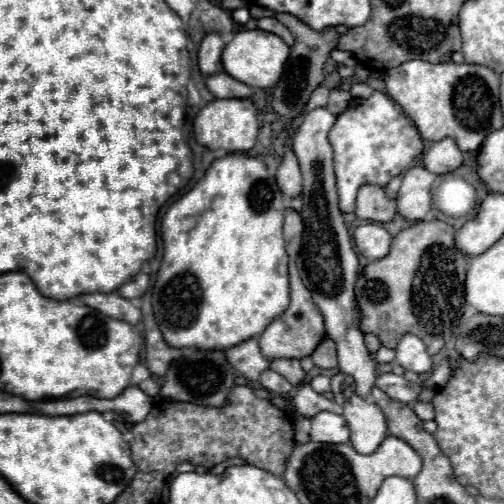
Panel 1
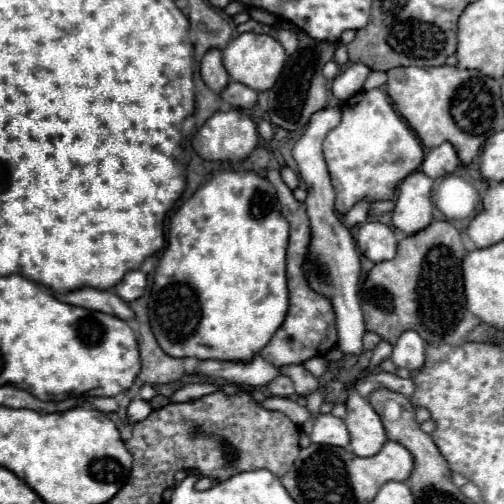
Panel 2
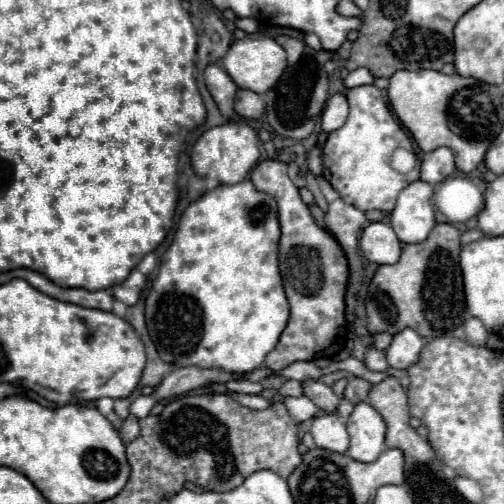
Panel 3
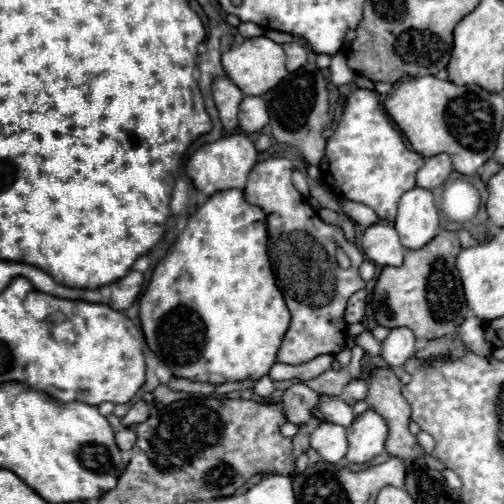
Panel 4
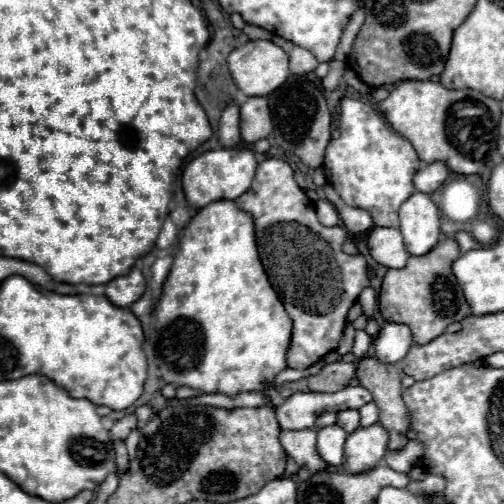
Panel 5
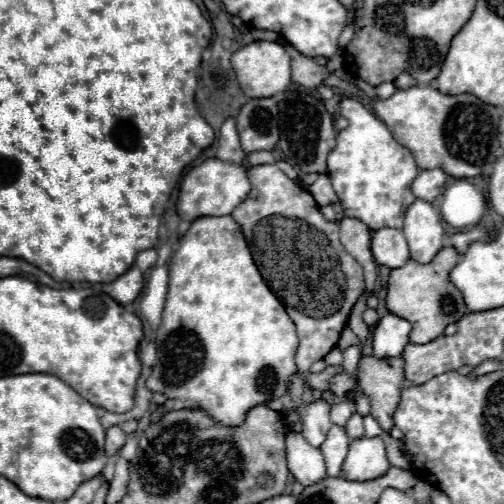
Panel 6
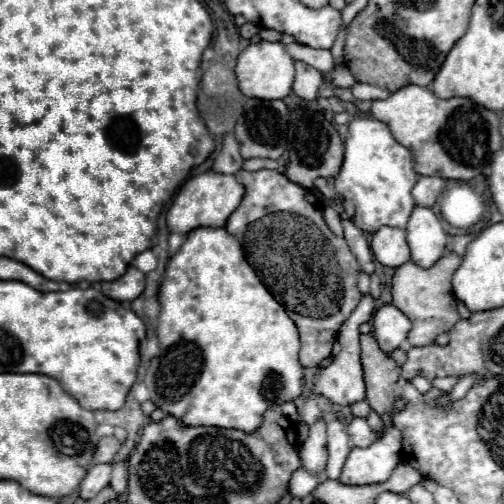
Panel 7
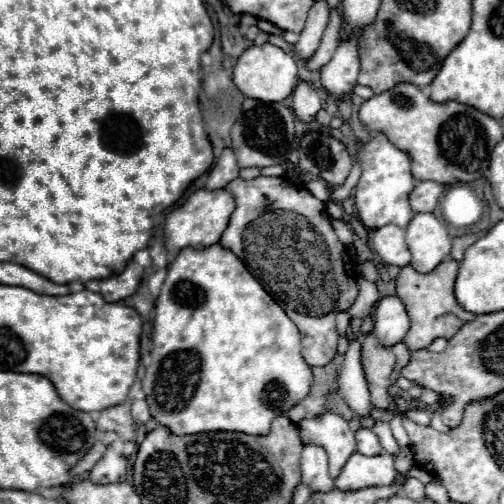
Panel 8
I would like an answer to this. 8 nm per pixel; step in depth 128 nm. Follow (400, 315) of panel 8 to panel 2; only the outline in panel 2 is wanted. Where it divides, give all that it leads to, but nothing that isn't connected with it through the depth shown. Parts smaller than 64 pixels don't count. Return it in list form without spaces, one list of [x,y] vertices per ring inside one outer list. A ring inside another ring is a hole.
[[[408,330],[394,344],[394,352],[392,352],[390,360],[398,368],[408,368],[408,370],[416,372],[424,366],[424,350],[426,350],[426,342],[420,338],[420,334]]]

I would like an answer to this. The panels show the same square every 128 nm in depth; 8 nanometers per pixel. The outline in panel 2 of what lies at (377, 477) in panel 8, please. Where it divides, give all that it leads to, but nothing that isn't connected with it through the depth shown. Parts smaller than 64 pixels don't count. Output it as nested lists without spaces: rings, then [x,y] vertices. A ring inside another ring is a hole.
[[[352,384],[348,386],[344,422],[350,432],[350,450],[356,456],[374,456],[388,440],[380,416],[374,412],[370,402],[354,390]]]

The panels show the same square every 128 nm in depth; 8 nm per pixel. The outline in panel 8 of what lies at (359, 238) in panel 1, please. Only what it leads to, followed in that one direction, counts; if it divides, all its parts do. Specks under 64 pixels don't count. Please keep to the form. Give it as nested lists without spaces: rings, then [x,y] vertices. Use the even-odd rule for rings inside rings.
[[[392,224],[382,226],[374,230],[372,250],[382,258],[382,262],[402,268],[410,264],[410,252],[408,252],[404,236],[406,236],[406,230],[400,226],[392,226]]]

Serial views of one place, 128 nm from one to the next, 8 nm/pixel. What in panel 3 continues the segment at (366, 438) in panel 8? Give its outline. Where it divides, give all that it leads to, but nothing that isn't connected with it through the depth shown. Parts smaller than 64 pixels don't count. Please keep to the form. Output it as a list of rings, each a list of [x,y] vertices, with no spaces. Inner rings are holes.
[[[302,380],[302,388],[304,388],[304,396],[308,396],[320,410],[324,412],[334,412],[338,402],[340,402],[340,396],[336,396],[332,392],[330,386],[326,386],[324,382],[320,380]]]

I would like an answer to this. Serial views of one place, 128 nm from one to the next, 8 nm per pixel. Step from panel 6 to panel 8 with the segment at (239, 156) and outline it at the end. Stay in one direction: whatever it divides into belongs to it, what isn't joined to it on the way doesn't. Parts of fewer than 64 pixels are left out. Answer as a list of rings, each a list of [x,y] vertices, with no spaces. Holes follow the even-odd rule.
[[[224,148],[222,156],[214,162],[214,166],[210,168],[210,174],[208,174],[208,182],[206,182],[206,188],[208,190],[218,190],[218,188],[224,188],[228,182],[232,182],[234,178],[238,178],[238,164],[236,164],[236,156],[232,152],[232,148]]]

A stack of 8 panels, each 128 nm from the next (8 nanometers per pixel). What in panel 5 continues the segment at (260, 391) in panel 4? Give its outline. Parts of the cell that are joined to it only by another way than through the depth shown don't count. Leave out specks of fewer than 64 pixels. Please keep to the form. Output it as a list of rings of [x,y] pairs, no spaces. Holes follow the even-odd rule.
[[[320,360],[318,364],[314,364],[312,368],[306,368],[306,370],[290,370],[290,368],[286,368],[274,378],[274,388],[280,388],[282,382],[290,382],[290,380],[298,380],[298,378],[306,378],[310,374],[316,374],[316,372],[322,370],[322,366],[324,366],[324,361]]]

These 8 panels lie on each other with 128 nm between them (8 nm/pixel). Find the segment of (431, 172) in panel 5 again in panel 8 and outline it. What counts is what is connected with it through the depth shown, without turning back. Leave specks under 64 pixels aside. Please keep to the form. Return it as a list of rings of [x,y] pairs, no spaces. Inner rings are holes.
[[[432,180],[418,182],[416,188],[410,194],[410,206],[414,212],[432,212],[444,192],[442,184],[436,184]]]

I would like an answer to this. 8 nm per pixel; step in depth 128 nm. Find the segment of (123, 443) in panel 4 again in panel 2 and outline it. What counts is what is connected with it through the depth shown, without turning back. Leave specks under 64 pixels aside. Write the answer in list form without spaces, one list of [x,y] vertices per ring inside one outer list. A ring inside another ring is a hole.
[[[132,400],[128,404],[128,422],[136,424],[136,422],[144,420],[150,412],[152,412],[152,406],[148,400]]]

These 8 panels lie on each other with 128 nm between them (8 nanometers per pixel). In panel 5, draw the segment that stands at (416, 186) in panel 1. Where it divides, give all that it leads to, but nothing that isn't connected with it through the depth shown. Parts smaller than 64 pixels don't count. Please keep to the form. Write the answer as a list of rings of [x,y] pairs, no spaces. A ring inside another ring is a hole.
[[[414,192],[400,206],[400,232],[406,250],[414,256],[422,256],[436,246],[440,240],[440,214],[430,196]]]

